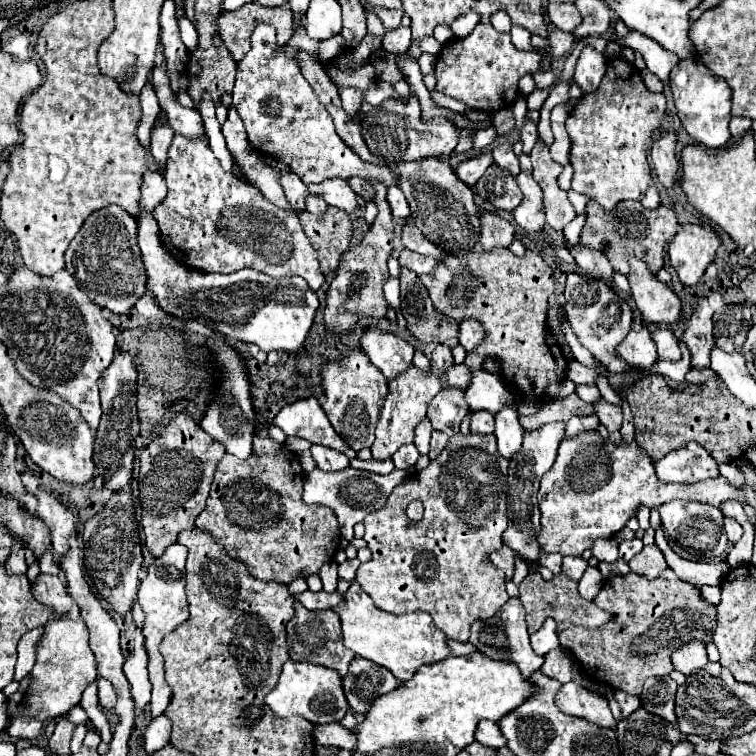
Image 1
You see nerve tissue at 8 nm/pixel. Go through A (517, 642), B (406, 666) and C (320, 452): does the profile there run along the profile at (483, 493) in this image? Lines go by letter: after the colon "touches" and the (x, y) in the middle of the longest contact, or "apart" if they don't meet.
A: touches (485, 618)
B: touches (400, 614)
C: apart

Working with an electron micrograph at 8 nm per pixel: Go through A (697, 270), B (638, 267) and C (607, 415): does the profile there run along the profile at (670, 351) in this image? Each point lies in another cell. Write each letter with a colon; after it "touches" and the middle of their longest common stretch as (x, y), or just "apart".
A: apart
B: touches (663, 326)
C: apart

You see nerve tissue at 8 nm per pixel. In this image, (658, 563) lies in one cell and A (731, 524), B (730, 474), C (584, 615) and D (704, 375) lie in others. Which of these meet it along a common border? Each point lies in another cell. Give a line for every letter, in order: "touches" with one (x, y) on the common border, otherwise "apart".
A: apart
B: apart
C: apart
D: apart

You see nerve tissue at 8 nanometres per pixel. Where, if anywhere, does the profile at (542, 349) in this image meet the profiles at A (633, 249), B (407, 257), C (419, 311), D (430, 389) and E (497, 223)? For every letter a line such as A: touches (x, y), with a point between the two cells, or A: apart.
A: apart
B: touches (430, 273)
C: touches (433, 303)
D: apart
E: touches (493, 248)

